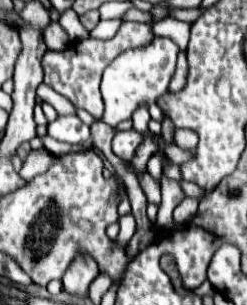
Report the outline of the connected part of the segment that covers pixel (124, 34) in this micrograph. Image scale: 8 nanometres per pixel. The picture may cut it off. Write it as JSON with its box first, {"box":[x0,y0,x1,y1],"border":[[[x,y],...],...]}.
{"box":[42,22,152,120],"border":[[[124,22],[118,30],[118,34],[110,40],[96,40],[96,38],[88,38],[82,42],[74,42],[72,46],[68,46],[62,52],[54,52],[48,50],[42,58],[42,68],[44,68],[44,84],[48,84],[50,88],[54,88],[58,94],[66,96],[74,106],[80,106],[84,110],[88,110],[96,120],[99,120],[104,112],[104,105],[100,93],[100,82],[102,80],[102,72],[104,68],[124,50],[128,48],[138,48],[138,46],[146,46],[152,42],[152,30],[150,24],[142,24],[142,22]]]}

